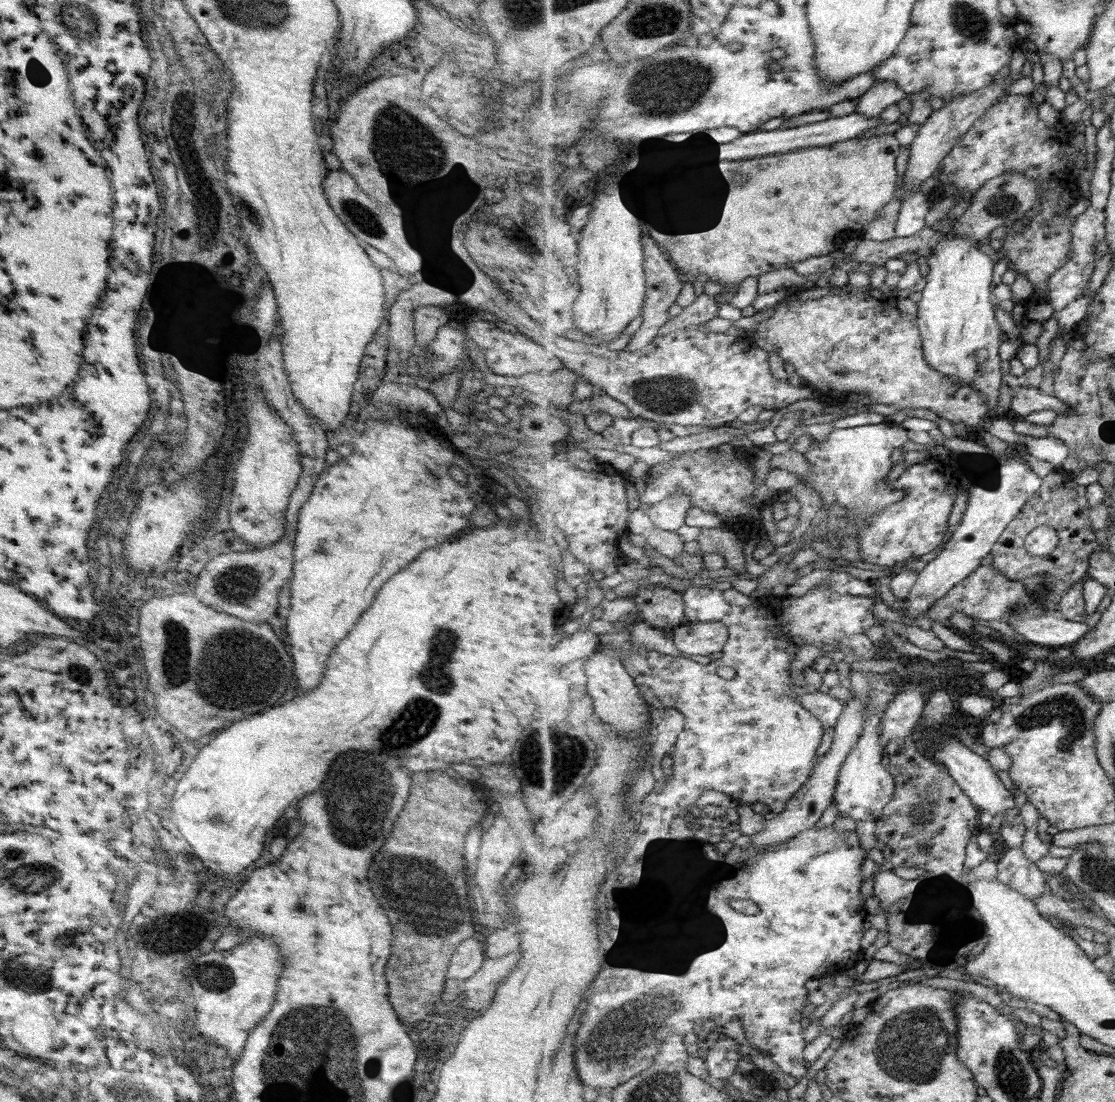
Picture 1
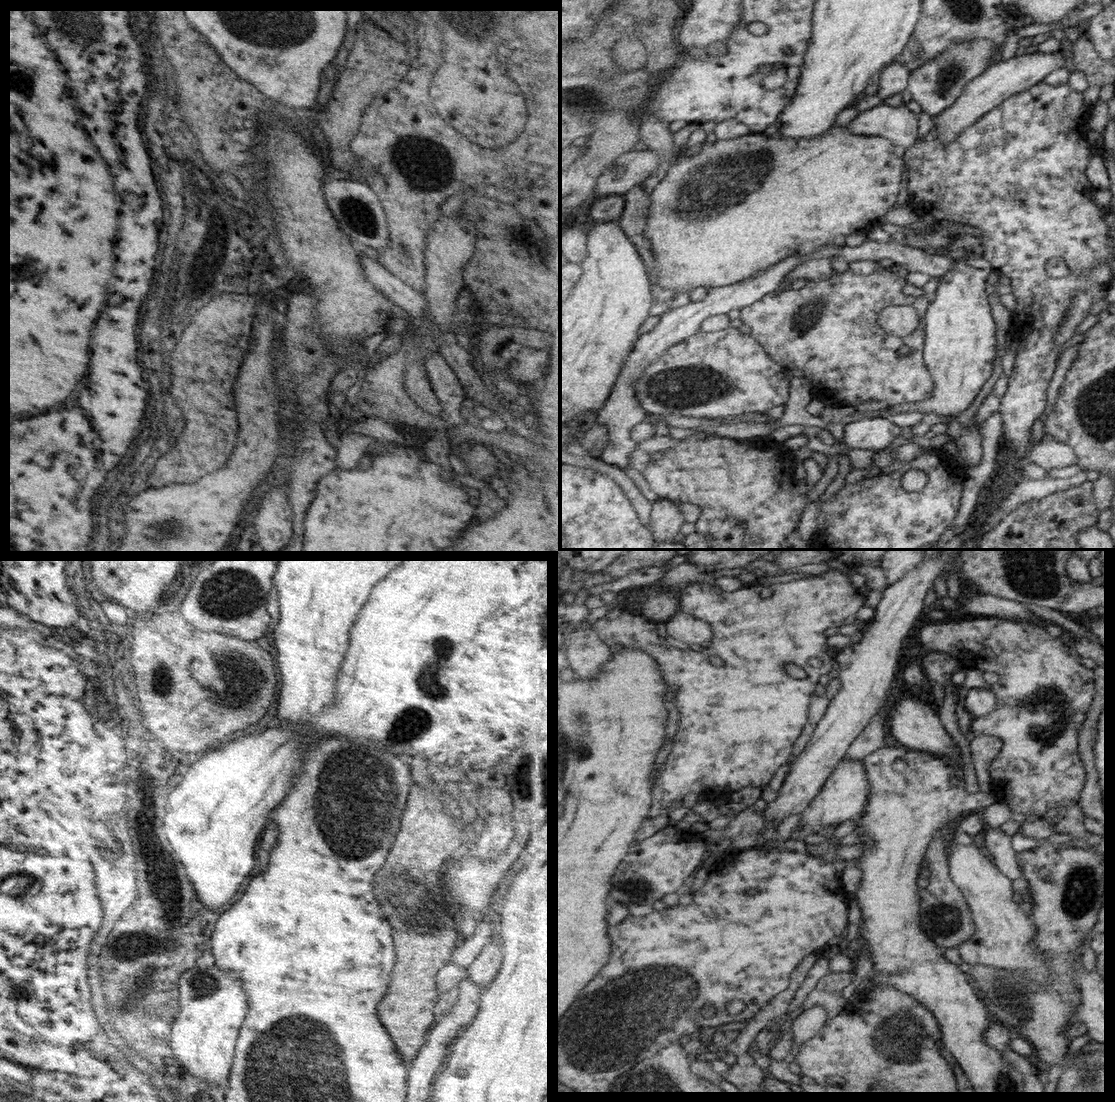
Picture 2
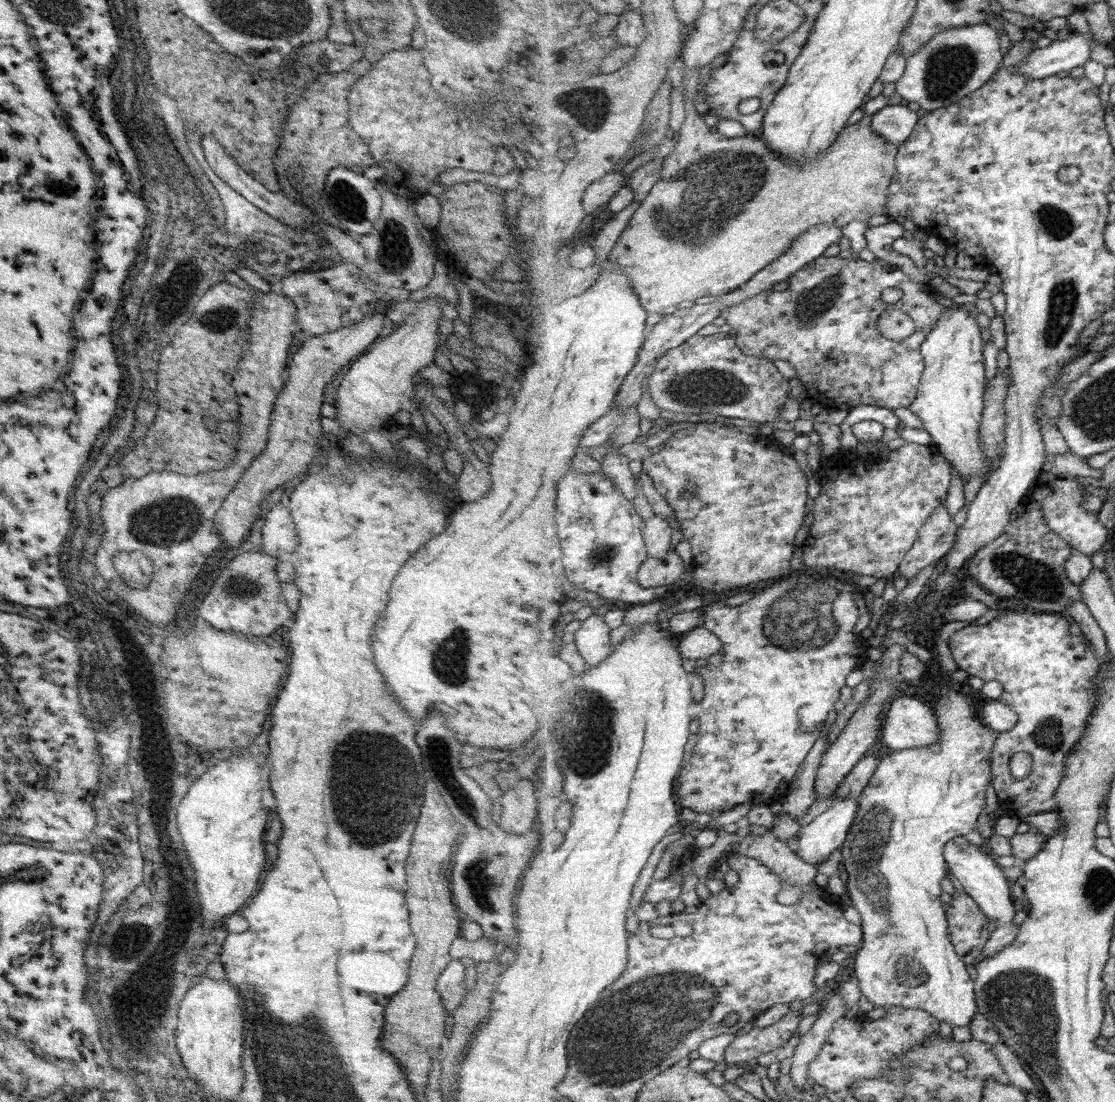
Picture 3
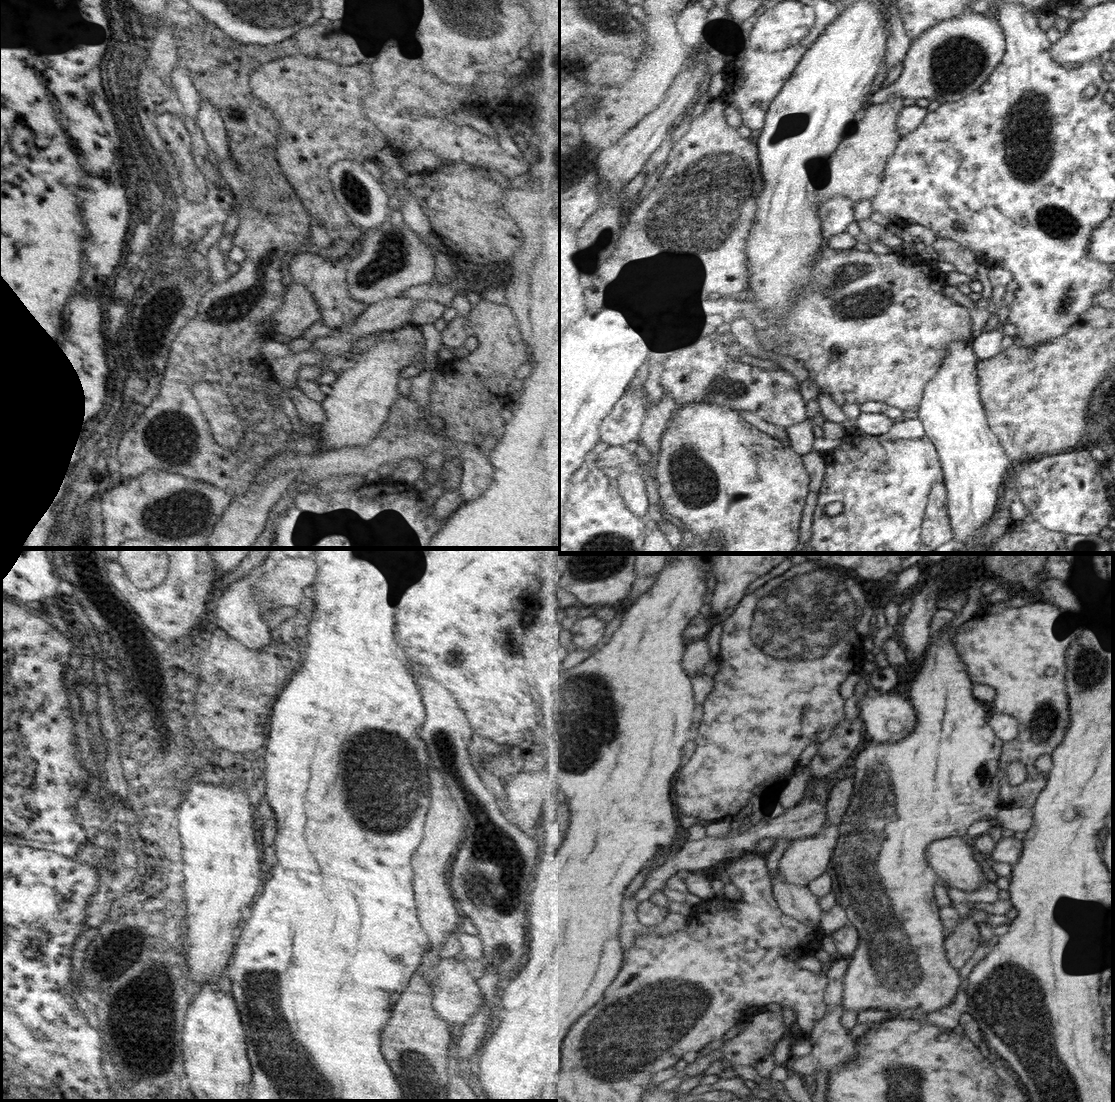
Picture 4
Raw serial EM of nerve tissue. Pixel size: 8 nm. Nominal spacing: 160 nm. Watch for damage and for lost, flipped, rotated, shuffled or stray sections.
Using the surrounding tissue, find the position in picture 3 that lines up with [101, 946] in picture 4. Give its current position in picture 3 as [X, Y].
[98, 950]

